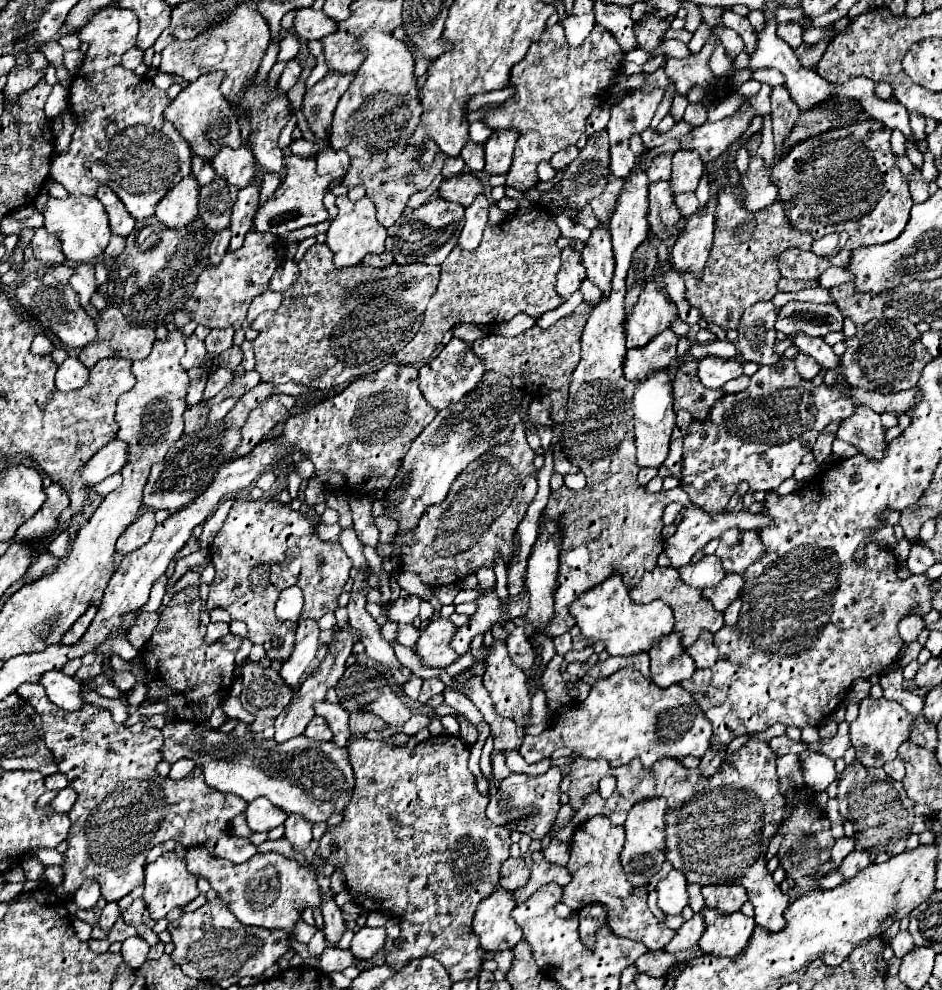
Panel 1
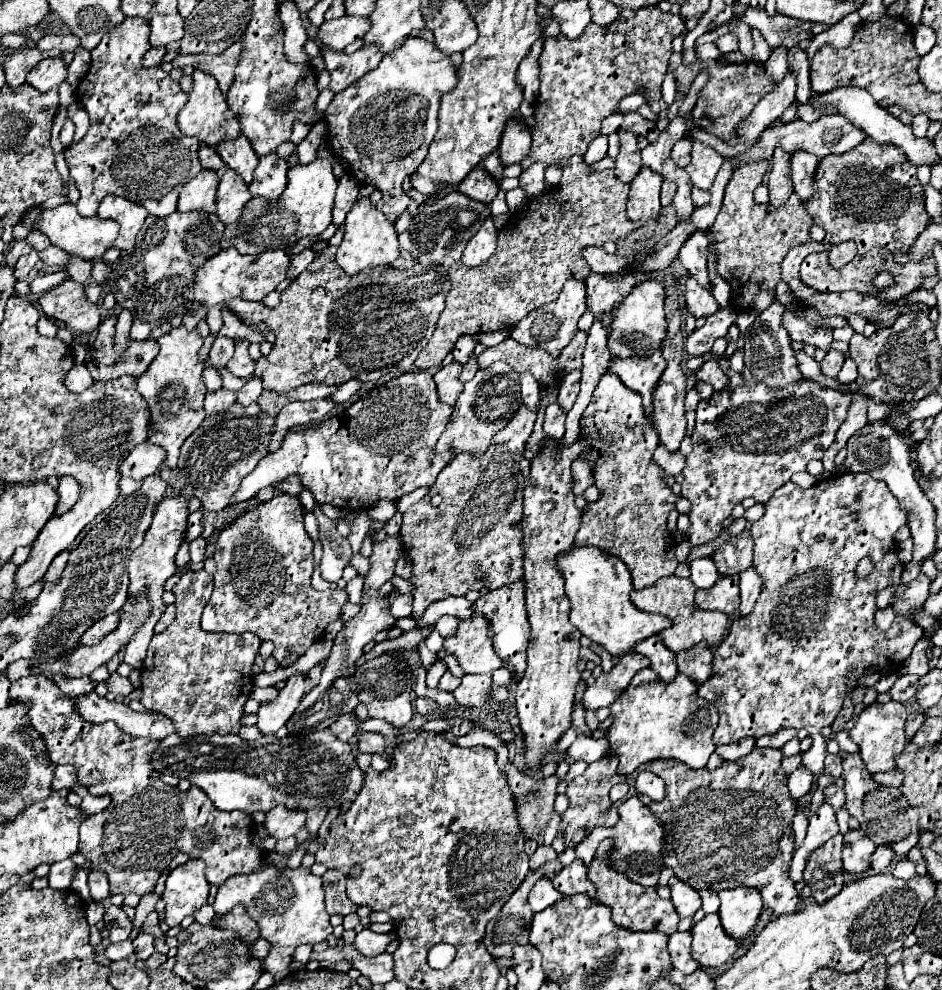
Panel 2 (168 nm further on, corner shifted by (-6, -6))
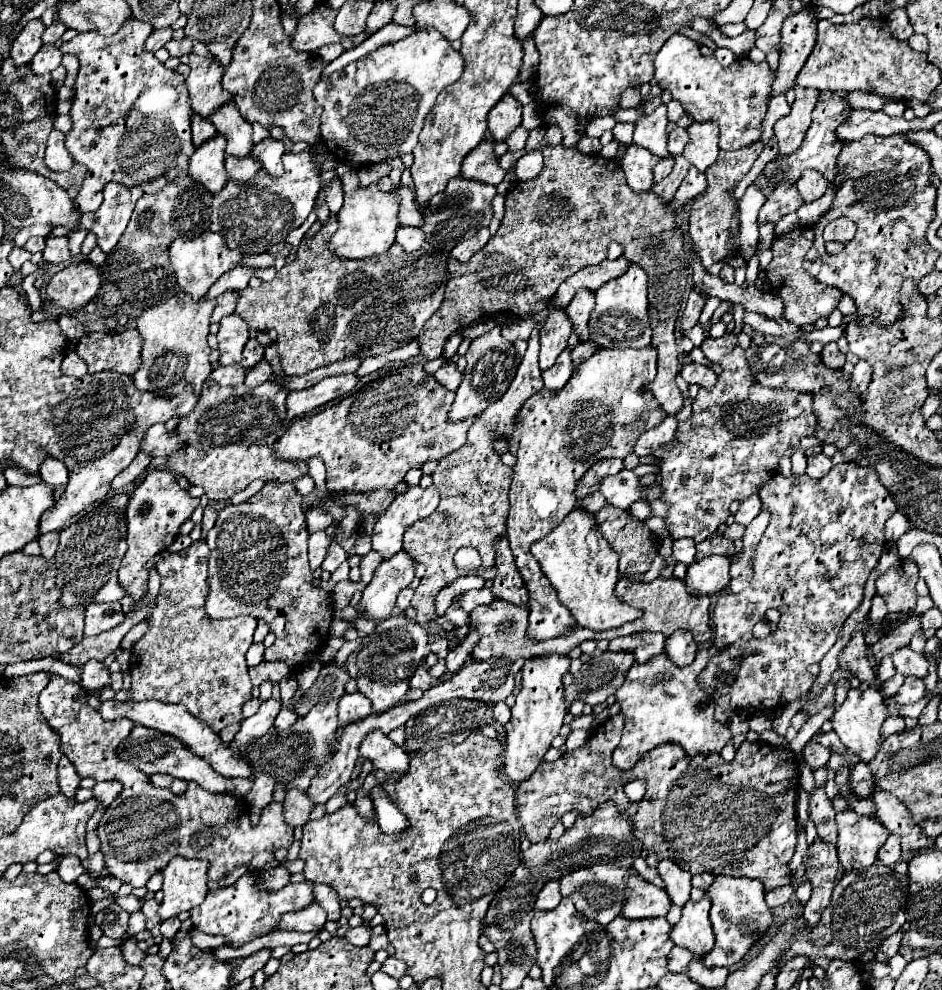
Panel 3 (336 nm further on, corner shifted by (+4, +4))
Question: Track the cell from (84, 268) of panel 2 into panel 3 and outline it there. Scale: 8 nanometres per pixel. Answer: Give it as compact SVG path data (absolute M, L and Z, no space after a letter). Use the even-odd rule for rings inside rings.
M46 237L46 249L44 249L44 261L46 263L64 263L68 261L70 249L68 249L68 237Z

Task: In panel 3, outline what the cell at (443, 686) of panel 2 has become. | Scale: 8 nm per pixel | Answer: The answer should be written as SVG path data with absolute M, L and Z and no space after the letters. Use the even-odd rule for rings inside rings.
M470 631L462 643L458 643L456 647L452 647L450 653L448 653L448 657L446 657L448 671L456 673L456 671L464 665L464 661L468 661L468 657L470 657L470 653L472 653L472 647L474 647L476 643L478 643L478 633Z

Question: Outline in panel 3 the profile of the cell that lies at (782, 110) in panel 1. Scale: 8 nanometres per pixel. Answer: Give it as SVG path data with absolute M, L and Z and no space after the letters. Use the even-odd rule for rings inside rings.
M808 169L808 171L796 181L796 189L800 191L804 203L812 203L812 201L820 199L820 197L824 195L826 187L828 187L826 177L822 177L818 171L812 171L812 169Z

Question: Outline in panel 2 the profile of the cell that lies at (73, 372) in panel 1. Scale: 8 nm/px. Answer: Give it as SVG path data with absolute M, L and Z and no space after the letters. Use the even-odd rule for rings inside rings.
M84 365L72 367L72 369L68 371L68 375L66 375L66 381L64 381L66 389L72 391L72 393L82 393L82 391L88 389L92 383L94 383L94 379L92 379L92 375L88 373L88 369L86 369Z

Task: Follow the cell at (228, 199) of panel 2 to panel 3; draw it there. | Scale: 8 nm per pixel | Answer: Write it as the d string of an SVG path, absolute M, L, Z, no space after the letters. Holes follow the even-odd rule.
M226 157L226 171L230 175L230 179L234 181L248 181L252 179L260 169L260 161L256 157Z

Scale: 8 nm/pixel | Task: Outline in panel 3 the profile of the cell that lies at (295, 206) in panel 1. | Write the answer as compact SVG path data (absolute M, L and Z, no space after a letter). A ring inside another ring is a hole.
M286 153L284 175L280 177L270 177L266 171L260 171L246 183L228 181L226 187L214 195L210 229L220 233L230 249L244 255L264 253L306 221L318 191L320 175L312 163L312 153Z

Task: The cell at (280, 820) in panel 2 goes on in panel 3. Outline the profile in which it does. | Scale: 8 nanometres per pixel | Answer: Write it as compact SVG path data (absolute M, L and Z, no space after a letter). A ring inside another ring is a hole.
M290 789L286 795L286 801L284 801L284 809L286 809L286 823L290 827L298 827L298 825L302 827L308 823L308 817L314 809L314 803L306 791Z

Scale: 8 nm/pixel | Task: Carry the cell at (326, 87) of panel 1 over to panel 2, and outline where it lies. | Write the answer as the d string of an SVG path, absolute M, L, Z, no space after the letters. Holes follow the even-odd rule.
M322 47L322 55L326 61L326 69L330 71L330 89L334 93L342 93L348 85L358 81L364 73L372 71L384 55L376 51L376 47L362 47L360 51L346 55L346 53L334 53L330 49Z

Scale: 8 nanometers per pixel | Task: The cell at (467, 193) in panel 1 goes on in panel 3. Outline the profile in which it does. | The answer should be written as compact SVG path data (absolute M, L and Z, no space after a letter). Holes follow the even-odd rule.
M486 137L482 145L478 145L470 155L466 155L462 163L462 175L476 179L476 181L486 181L492 185L498 185L506 171L500 167L500 161L494 153L494 139Z

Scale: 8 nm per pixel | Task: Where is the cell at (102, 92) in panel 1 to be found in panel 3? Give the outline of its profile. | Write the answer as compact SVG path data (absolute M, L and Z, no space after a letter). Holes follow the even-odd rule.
M130 19L126 21L124 29L114 35L106 37L98 31L86 31L78 33L74 39L62 43L60 47L62 53L70 53L80 61L70 109L72 129L66 135L66 147L74 161L88 167L88 177L74 199L74 207L80 213L96 211L102 205L102 189L110 181L124 185L142 185L144 193L158 193L166 181L188 175L188 161L196 147L192 143L192 109L188 97L184 95L184 75L166 69L164 63L154 57L154 53L148 53L144 49L144 43L152 31L154 27L146 25L144 21Z

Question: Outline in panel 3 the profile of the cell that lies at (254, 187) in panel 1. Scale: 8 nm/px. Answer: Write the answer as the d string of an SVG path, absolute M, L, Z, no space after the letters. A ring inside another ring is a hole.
M268 137L268 139L264 139L264 141L260 141L260 143L254 145L252 155L260 159L262 167L272 177L276 177L276 175L282 175L284 173L284 167L282 167L282 155L284 155L284 151L286 149L284 149L284 143L282 141Z

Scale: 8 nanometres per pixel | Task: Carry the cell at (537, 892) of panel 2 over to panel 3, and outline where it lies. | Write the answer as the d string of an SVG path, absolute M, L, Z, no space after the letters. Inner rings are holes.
M550 881L540 893L538 893L538 901L536 901L536 909L540 911L550 911L556 909L560 903L562 895L560 895L560 883L558 881Z

